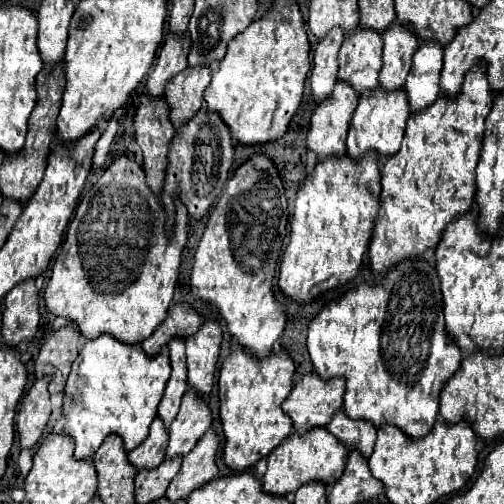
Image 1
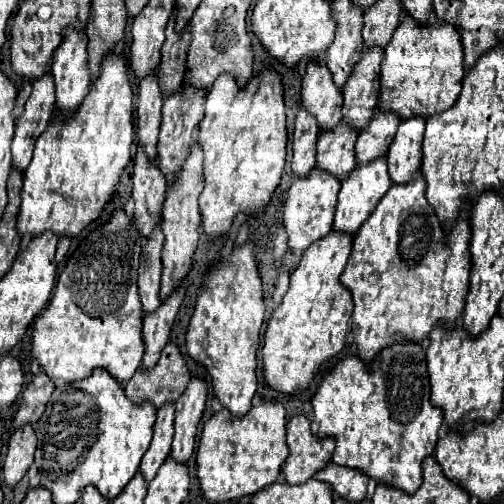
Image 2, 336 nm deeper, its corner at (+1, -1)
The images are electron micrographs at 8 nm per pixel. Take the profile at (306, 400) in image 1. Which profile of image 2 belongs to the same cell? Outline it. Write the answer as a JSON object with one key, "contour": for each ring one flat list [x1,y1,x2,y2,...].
{"contour":[[297,414,287,424,287,446,289,458,283,464,285,480,289,484,303,484,331,460,335,440,313,436,311,420,305,414]]}

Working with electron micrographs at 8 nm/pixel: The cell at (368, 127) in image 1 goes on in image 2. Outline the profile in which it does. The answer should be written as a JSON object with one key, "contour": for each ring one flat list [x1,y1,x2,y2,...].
{"contour":[[379,156,377,160,371,160,367,164,357,164,353,172,345,180,341,180,341,190,339,190,339,202,337,202,337,212,335,212,335,230,341,232,351,232,355,234,359,226,369,218,381,196,391,188,389,180,389,170,387,170,387,158]]}

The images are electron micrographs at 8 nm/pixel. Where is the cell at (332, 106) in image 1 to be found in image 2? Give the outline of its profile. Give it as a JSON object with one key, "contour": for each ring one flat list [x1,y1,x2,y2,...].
{"contour":[[317,166,311,168,309,176,295,176,293,178,293,182,287,190,285,206,283,206,283,224,289,234,289,246,297,252,297,264,299,264,301,252,309,244,313,244,315,240,319,240,331,232,339,188,341,188,339,180,335,176,329,176,327,172,317,172]]}

